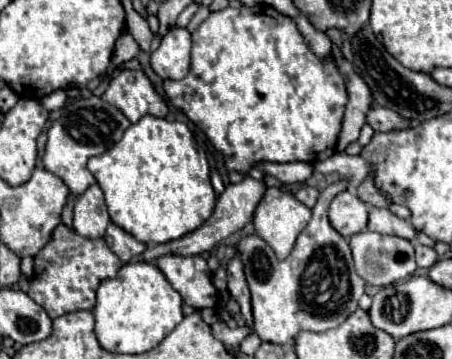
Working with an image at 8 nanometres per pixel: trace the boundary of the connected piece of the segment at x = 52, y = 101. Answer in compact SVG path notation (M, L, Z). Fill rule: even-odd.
M62 89L56 90L51 94L47 95L46 97L43 97L43 101L42 99L40 99L41 105L43 103L43 107L48 112L61 109L65 101L66 101L66 93Z

